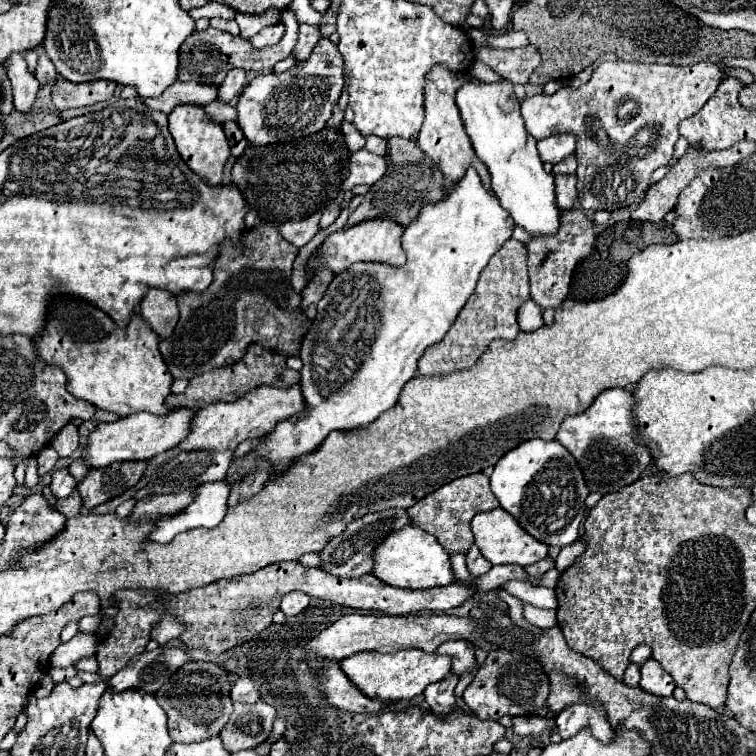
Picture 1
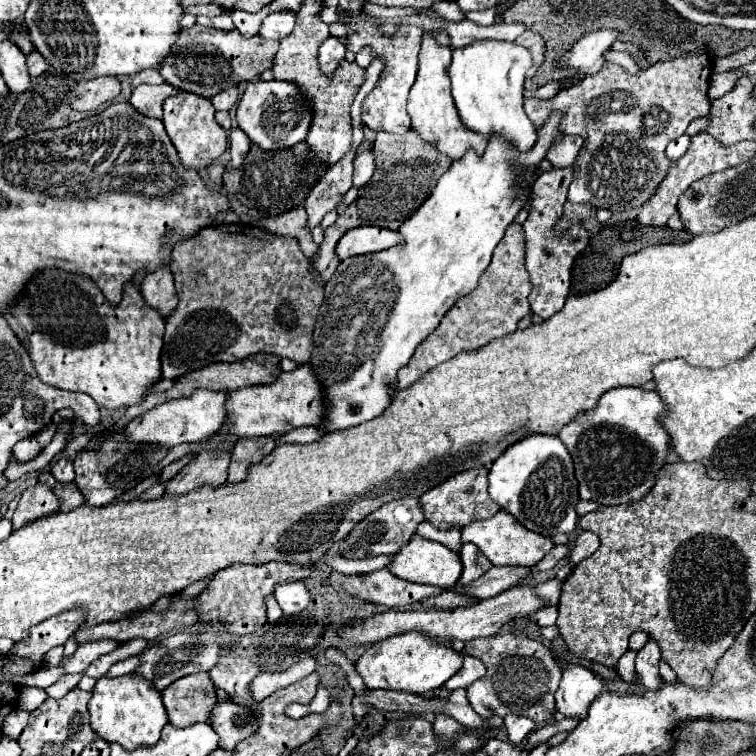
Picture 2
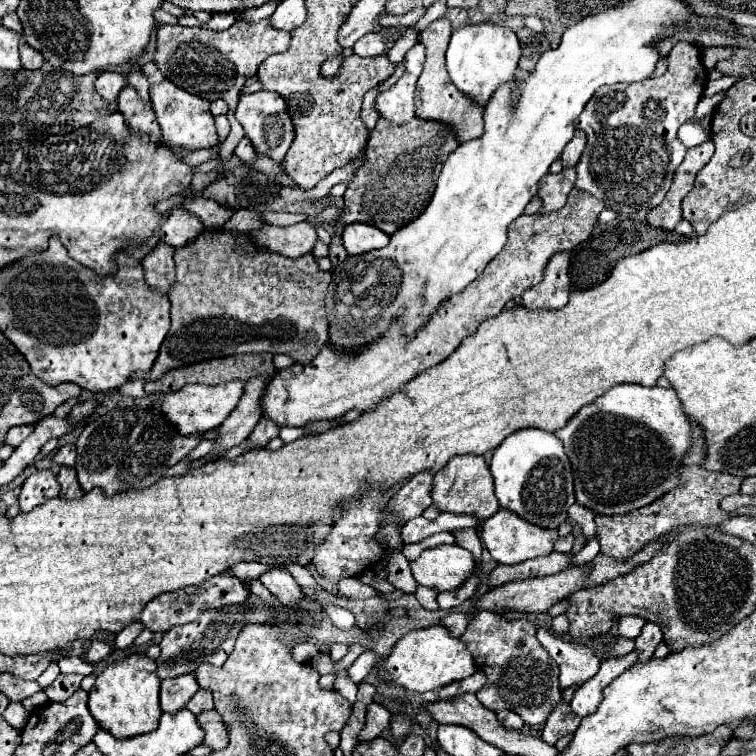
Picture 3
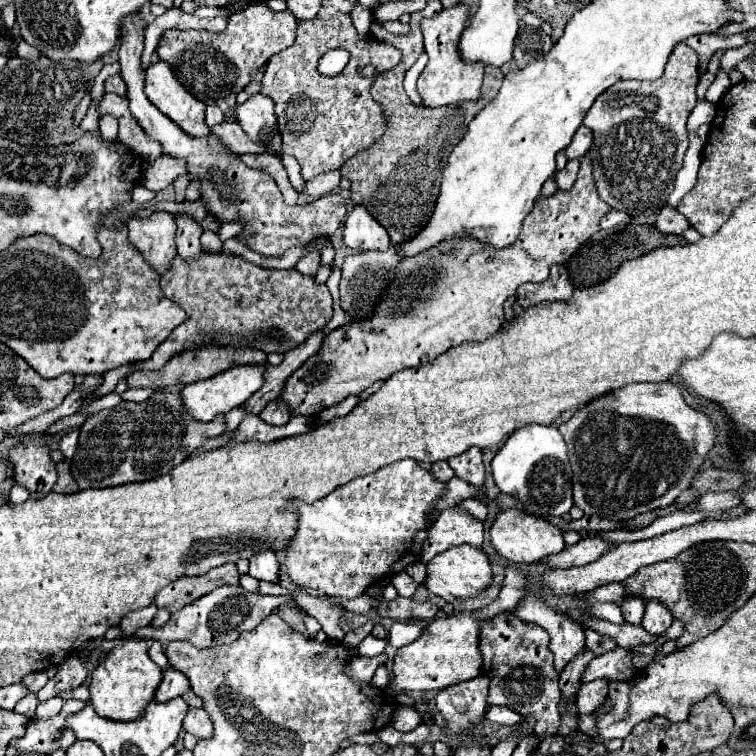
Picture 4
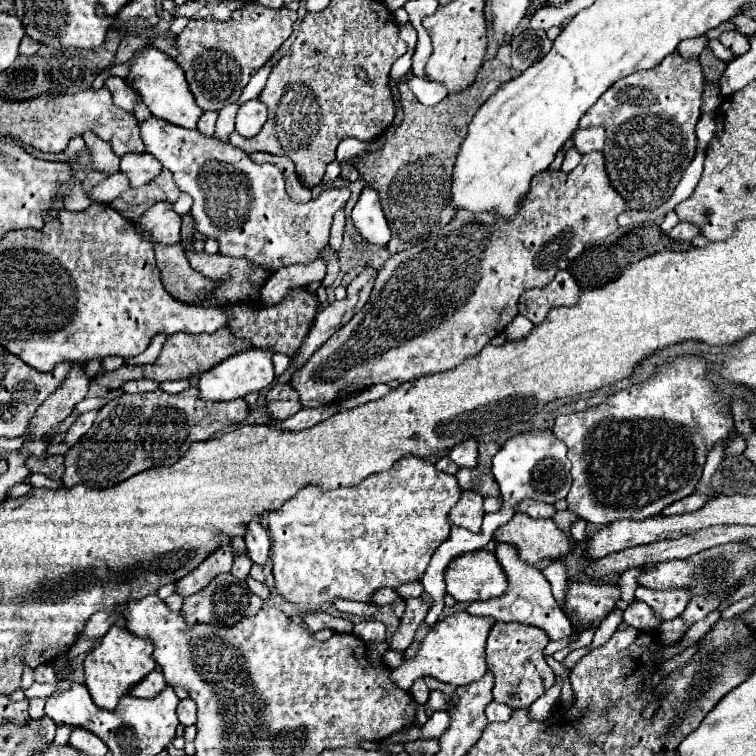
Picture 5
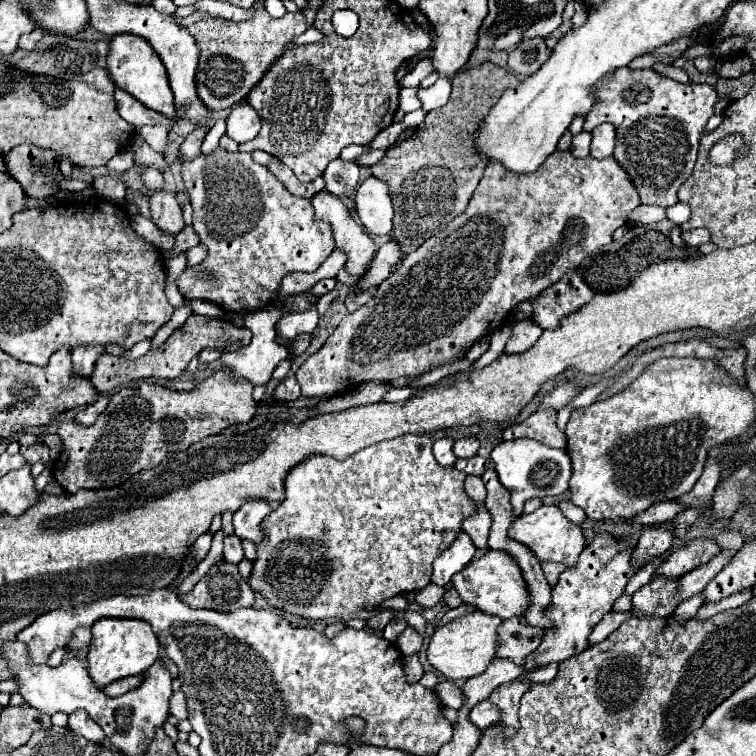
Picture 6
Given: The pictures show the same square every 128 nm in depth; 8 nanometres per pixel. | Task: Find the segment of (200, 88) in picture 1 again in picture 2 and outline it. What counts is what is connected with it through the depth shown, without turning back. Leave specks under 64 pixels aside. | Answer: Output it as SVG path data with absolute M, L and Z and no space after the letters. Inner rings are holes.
M142 84L138 88L132 90L130 96L130 104L144 116L152 116L152 118L162 118L162 104L166 98L180 94L180 88L174 88L170 84L160 84L160 86L150 86L150 84Z

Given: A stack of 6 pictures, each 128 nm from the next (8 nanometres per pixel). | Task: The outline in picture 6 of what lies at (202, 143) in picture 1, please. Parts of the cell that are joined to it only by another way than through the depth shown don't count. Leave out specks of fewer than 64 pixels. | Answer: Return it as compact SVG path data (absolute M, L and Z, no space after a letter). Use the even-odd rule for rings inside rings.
M118 34L110 42L110 52L108 52L108 72L112 82L138 98L144 106L148 106L154 112L160 112L168 116L170 120L176 120L176 102L172 100L172 88L168 84L168 72L156 56L154 48L140 36L132 34Z

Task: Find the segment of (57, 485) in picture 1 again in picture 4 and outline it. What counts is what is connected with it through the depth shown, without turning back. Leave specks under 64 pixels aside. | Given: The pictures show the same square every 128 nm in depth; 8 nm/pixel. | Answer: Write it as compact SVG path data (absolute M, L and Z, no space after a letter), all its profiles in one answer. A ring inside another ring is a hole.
M72 430L62 436L58 450L64 454L64 458L72 458L72 454L76 450L76 442L78 442L78 430Z

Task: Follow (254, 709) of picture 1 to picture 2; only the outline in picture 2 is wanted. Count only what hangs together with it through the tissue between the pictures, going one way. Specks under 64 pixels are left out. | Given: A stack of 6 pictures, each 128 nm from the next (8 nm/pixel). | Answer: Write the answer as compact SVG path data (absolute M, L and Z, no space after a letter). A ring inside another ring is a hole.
M220 702L212 714L212 728L220 736L220 748L234 750L238 742L258 732L260 712L252 712L240 704Z

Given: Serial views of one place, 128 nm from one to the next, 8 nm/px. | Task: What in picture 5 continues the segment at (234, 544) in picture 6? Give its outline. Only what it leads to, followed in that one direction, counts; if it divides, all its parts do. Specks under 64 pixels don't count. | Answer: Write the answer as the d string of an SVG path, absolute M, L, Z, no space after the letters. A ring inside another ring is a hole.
M240 556L240 558L234 558L234 568L238 572L232 572L238 580L246 580L248 578L248 572L252 568L252 562L248 560L248 556Z

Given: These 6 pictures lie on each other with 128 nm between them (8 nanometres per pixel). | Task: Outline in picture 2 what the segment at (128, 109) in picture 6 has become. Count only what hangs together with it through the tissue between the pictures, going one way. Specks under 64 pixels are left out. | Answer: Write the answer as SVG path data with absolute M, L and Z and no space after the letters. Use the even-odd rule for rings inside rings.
M102 76L96 80L78 82L70 92L72 110L96 110L100 104L116 98L120 94L120 80L112 76Z

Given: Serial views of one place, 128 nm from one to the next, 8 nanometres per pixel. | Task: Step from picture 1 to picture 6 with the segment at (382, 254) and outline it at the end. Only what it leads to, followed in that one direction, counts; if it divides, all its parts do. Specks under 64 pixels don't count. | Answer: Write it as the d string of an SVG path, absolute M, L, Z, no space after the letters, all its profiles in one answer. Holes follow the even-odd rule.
M374 176L364 180L358 186L354 200L356 200L356 214L364 224L364 228L368 230L368 234L374 236L390 234L394 208L388 194L388 186L382 180Z

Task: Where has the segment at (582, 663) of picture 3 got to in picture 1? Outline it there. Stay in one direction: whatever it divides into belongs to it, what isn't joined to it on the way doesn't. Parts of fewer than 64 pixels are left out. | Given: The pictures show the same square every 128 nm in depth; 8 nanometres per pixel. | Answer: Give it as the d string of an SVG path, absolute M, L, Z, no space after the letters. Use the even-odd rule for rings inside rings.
M600 704L568 706L566 710L562 710L556 716L556 724L558 724L558 734L562 736L562 740L576 736L576 732L580 732L584 728L590 728L592 736L596 736L600 742L608 744L614 740L614 732L612 732L610 724L606 722L604 708Z

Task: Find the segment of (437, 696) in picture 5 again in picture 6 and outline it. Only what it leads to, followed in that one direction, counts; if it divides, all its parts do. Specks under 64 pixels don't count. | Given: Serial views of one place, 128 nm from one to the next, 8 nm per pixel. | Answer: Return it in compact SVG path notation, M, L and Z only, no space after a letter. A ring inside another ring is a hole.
M450 680L440 682L440 684L436 686L436 694L440 694L442 704L448 706L448 708L458 710L458 708L462 706L462 700L464 700L464 698L462 698L462 692L460 692L460 688L458 688L454 682L450 682Z

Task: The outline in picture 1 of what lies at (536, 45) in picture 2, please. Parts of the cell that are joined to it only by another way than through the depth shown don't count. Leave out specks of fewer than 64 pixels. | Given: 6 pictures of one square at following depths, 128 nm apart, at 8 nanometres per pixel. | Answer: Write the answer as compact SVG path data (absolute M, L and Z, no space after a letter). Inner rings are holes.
M534 46L502 50L502 48L476 48L476 60L488 64L496 74L512 84L526 84L534 68L540 64L540 54Z

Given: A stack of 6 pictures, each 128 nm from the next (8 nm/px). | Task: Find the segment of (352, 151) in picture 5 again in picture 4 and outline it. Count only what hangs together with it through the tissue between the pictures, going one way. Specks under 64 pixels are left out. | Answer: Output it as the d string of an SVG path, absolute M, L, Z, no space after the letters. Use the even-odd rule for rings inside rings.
M340 170L326 172L326 174L320 174L320 176L316 176L316 178L306 182L304 194L308 194L310 198L316 198L316 196L320 198L324 194L334 192L338 188L338 184L340 184Z

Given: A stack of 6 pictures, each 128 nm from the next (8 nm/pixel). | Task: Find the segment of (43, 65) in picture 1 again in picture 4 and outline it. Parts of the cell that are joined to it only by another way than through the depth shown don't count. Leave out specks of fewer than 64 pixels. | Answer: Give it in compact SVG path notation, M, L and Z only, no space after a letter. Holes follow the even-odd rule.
M20 38L20 42L18 42L18 46L16 46L16 54L18 54L20 58L24 58L24 60L38 60L38 58L40 58L40 52L38 52L36 48L24 44L22 38Z

